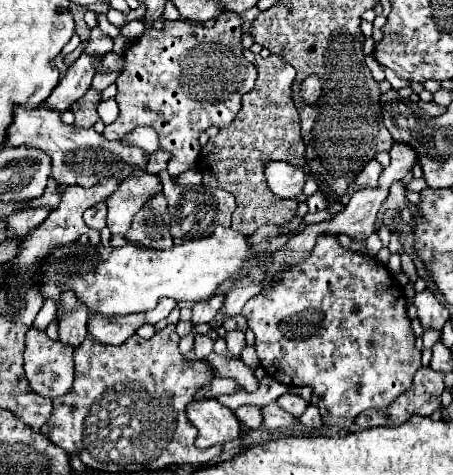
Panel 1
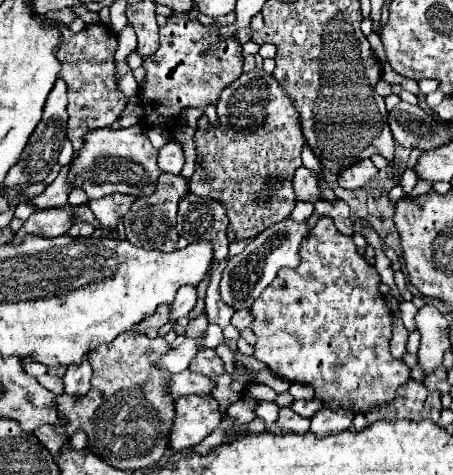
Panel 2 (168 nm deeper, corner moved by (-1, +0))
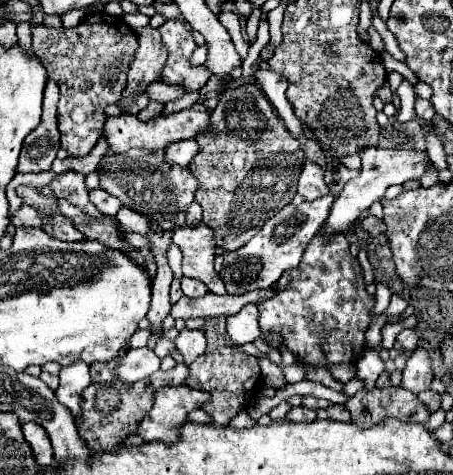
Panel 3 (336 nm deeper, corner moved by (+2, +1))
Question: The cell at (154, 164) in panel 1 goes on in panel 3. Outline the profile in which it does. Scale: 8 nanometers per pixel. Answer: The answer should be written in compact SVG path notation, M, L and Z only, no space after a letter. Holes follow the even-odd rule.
M187 139L187 141L171 143L165 149L165 157L167 157L167 163L187 167L191 163L191 159L197 155L197 151L199 151L199 143L195 139Z

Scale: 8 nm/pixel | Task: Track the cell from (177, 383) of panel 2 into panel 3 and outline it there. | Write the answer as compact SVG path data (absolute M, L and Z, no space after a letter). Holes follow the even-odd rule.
M177 363L173 369L169 371L157 371L153 373L149 379L141 379L137 383L123 383L123 381L115 381L115 387L121 391L121 405L117 411L113 413L104 414L97 409L95 403L95 391L99 389L99 385L91 385L83 391L81 395L81 417L75 421L77 423L77 431L79 431L79 437L87 443L87 447L91 451L105 451L105 449L113 449L117 445L123 443L125 437L133 435L137 431L137 423L147 415L147 411L151 409L153 405L153 393L159 389L159 387L165 387L165 385L171 385L171 387L177 387L177 385L183 385L185 379L189 375L189 369L185 363Z

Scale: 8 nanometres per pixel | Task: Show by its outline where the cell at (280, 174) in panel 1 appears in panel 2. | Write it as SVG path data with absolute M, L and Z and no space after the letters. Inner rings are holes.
M300 166L292 178L292 186L296 192L296 200L316 202L320 200L320 188L318 188L318 174Z

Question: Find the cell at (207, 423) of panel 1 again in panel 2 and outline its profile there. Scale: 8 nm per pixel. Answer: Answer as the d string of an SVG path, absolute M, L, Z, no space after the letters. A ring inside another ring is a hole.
M184 396L176 400L176 418L170 432L172 450L184 450L200 444L212 434L224 416L218 410L218 400L212 396Z

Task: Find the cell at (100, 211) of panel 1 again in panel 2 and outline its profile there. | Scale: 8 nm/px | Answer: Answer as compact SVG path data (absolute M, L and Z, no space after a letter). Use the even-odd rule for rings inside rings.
M78 220L76 224L72 224L72 230L68 230L68 234L70 234L70 236L92 236L94 230L96 230L96 228L94 228L92 224L88 224L88 222L84 222L84 220Z

